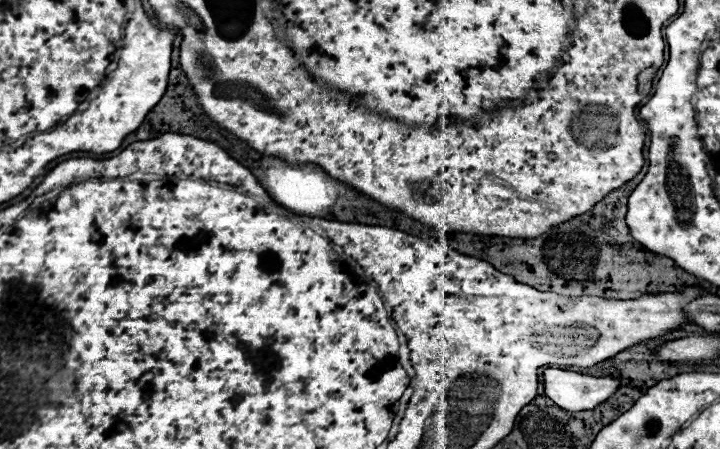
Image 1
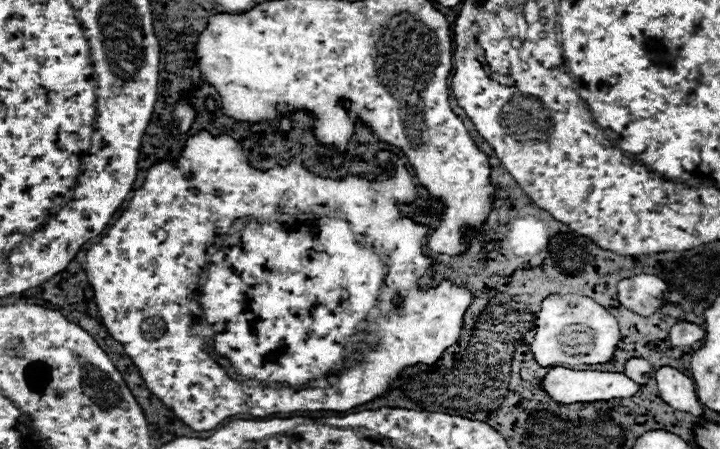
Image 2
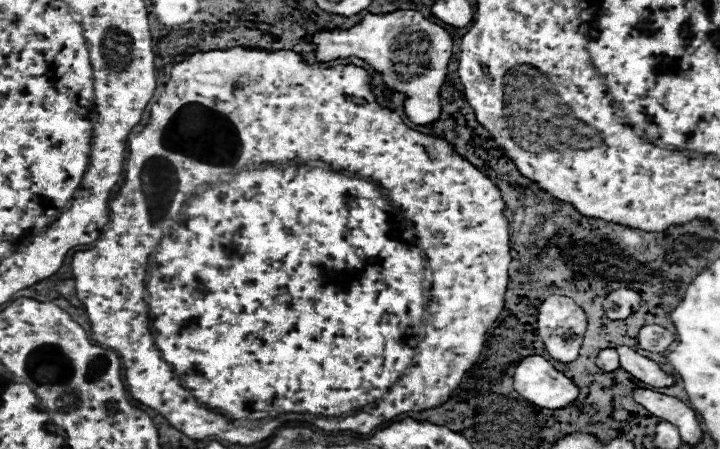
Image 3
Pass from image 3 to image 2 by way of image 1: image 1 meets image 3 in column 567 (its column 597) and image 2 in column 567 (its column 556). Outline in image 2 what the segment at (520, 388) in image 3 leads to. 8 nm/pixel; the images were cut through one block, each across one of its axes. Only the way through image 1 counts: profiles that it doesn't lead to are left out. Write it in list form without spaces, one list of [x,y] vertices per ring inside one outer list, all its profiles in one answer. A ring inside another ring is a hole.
[[[550,368],[548,374],[540,380],[540,388],[558,404],[576,404],[576,402],[598,402],[610,398],[628,398],[640,388],[636,382],[618,372],[590,372],[590,370],[570,370],[570,368]]]

